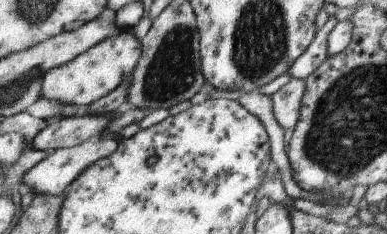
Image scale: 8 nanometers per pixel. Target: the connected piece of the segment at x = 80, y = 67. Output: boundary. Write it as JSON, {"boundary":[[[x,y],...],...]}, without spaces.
{"boundary":[[[127,31],[109,36],[96,46],[76,56],[74,60],[46,72],[40,89],[40,97],[58,100],[62,104],[74,104],[82,110],[98,99],[110,94],[122,82],[131,80],[132,73],[141,56],[141,42]]]}

